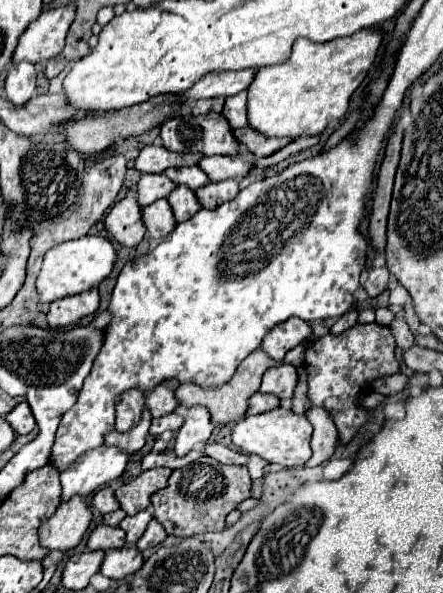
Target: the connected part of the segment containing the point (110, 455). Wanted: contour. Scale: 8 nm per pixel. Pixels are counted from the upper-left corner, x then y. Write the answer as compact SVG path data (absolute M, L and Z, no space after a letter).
M106 444L84 452L72 468L60 472L62 500L70 500L74 494L90 496L98 488L116 480L128 462L128 452L122 448L108 448Z

